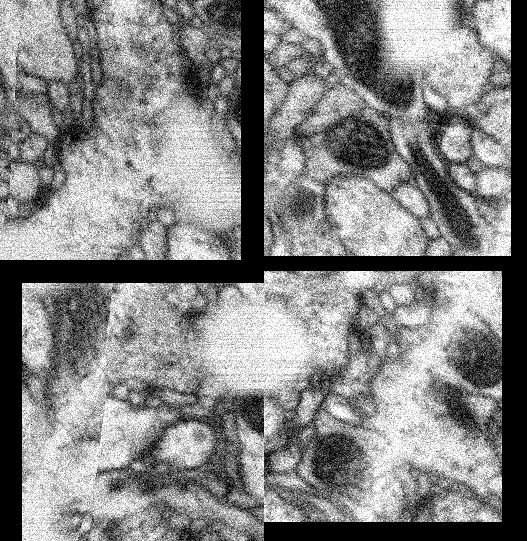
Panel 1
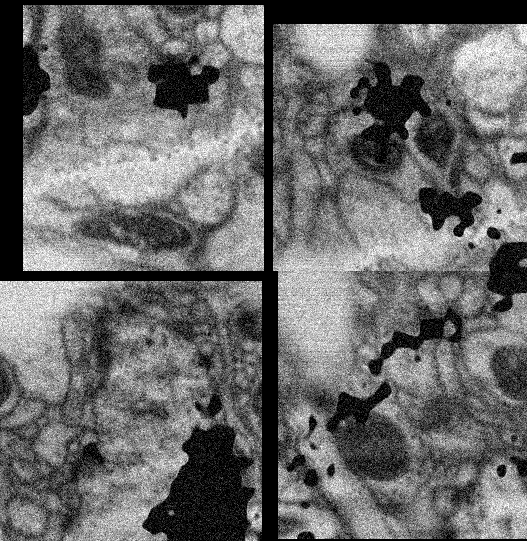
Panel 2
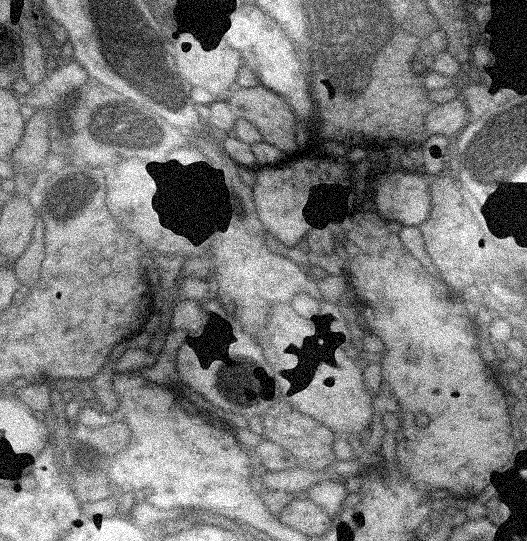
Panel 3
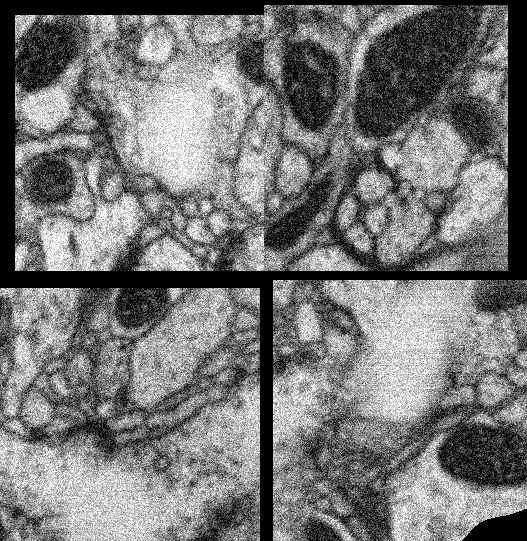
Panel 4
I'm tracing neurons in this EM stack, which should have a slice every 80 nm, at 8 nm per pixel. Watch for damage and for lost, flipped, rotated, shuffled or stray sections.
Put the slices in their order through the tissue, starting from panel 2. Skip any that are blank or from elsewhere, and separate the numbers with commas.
2, 1, 4, 3

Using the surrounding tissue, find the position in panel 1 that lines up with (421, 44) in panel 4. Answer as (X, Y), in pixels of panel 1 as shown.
(357, 35)

